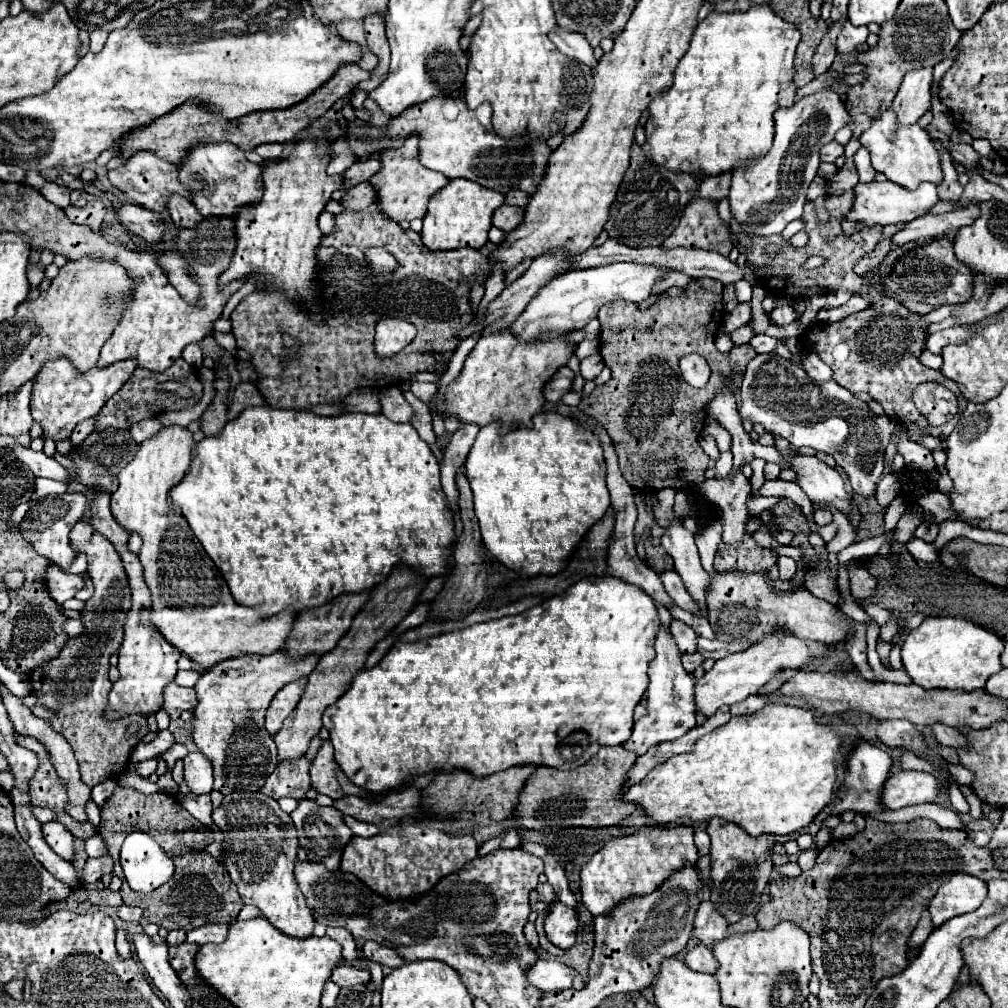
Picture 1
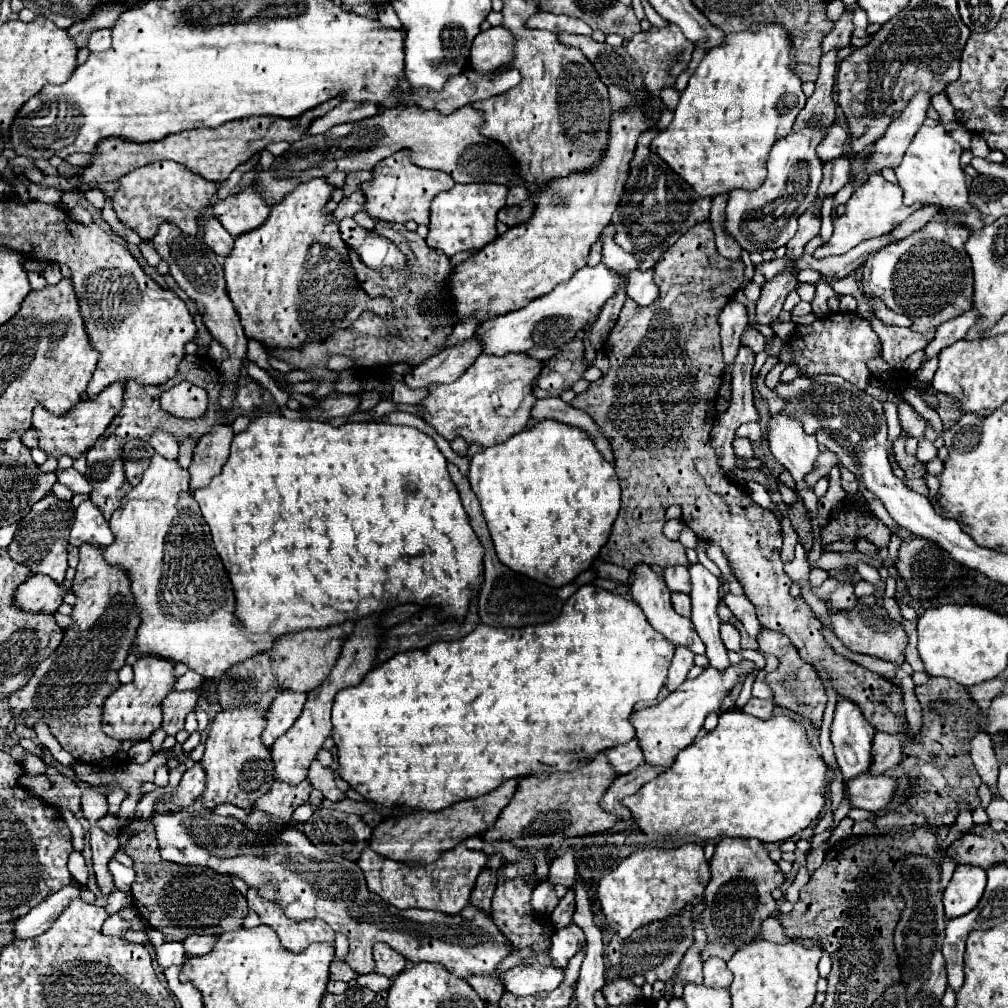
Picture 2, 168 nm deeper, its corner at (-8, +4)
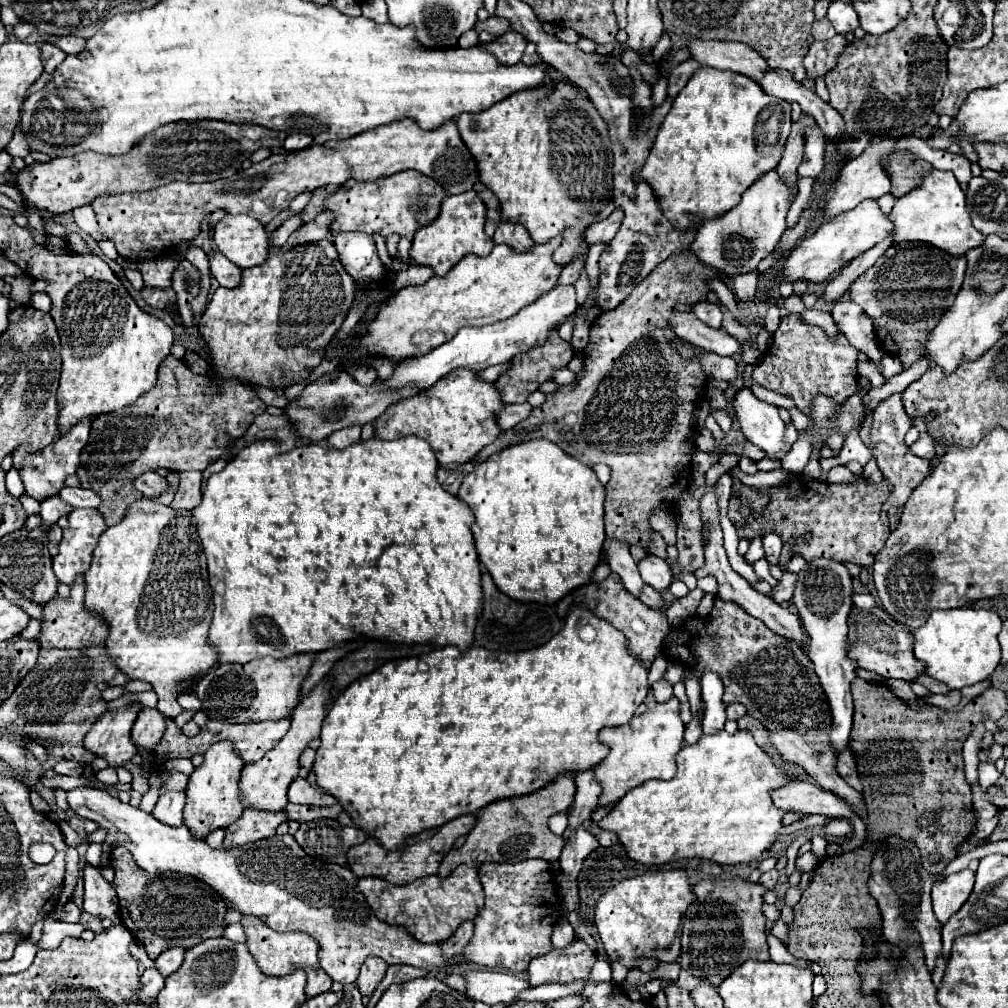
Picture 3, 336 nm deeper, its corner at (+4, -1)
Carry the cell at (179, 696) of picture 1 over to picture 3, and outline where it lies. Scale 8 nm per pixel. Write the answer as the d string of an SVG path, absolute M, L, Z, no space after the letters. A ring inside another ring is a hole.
M142 709L138 713L138 719L136 723L132 725L132 741L134 745L138 745L140 749L154 749L154 745L160 743L162 735L164 735L164 729L166 729L166 721L164 721L164 715L158 711L158 709Z

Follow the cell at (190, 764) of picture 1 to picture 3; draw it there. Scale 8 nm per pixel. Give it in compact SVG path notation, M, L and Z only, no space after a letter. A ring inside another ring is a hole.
M170 791L170 793L164 793L152 815L164 823L164 825L170 825L170 827L180 827L182 825L182 809L184 809L184 803L186 803L186 795L182 791Z

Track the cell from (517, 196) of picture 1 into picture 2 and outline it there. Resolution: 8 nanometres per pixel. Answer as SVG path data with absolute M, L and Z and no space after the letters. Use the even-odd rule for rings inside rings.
M514 186L508 192L508 204L520 204L520 202L524 202L528 198L530 198L530 192L524 186Z

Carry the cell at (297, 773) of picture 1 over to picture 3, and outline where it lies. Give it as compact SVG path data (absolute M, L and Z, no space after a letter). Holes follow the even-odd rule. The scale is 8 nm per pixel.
M244 809L242 817L232 823L226 829L224 835L224 849L232 849L232 847L240 847L246 843L254 843L266 837L276 835L276 829L280 823L286 821L286 813L268 813L268 811L258 811L258 809Z

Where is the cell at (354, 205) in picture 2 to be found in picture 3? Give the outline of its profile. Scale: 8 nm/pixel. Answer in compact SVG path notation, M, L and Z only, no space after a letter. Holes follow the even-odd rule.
M328 211L318 213L312 221L302 225L298 231L294 231L288 237L288 241L284 243L284 249L292 249L296 245L314 243L314 241L320 241L324 237L330 237L330 221L332 221L332 213L328 213Z

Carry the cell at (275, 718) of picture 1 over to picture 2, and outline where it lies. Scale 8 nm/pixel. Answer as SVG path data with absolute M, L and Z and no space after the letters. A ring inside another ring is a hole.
M280 692L270 710L268 710L268 726L264 728L262 742L266 746L272 746L278 736L282 736L300 716L302 706L306 702L306 692Z

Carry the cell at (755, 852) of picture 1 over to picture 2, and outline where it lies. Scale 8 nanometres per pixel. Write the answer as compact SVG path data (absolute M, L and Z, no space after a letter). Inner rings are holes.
M724 836L716 844L716 852L710 860L710 870L712 870L712 878L706 886L706 896L704 896L706 910L702 912L702 922L706 926L704 930L710 942L734 942L736 948L740 948L744 942L754 940L760 922L776 912L776 900L772 898L772 890L784 882L784 874L780 872L778 864L770 860L764 842L758 842L756 838L730 838L730 836Z

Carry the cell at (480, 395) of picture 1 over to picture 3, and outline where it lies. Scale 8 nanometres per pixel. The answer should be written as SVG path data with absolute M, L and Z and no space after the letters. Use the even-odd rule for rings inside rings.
M458 369L450 379L438 381L432 389L388 407L386 413L374 421L374 437L390 441L416 435L432 445L440 467L456 469L458 465L472 461L502 433L496 425L496 413L502 407L494 383L480 381L478 375L468 369Z

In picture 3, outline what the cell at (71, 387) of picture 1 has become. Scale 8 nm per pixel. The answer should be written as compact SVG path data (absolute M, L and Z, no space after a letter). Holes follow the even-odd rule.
M84 419L78 425L72 427L70 433L58 437L52 445L44 447L38 453L28 453L26 447L18 447L16 453L12 453L12 467L20 473L20 479L24 483L24 493L36 501L44 501L48 497L54 497L60 493L60 489L64 487L64 481L68 475L74 475L76 469L80 467L80 451L82 447L88 443L88 435L90 435L90 421L92 419Z

